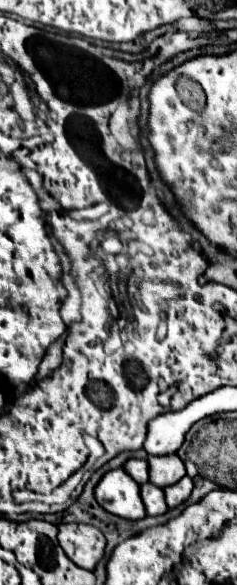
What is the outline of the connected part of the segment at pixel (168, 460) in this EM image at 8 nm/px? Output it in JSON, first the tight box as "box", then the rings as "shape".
{"box":[148,455,186,487],"shape":[[[178,455],[148,457],[148,465],[150,465],[150,481],[158,487],[168,487],[186,475],[184,463]]]}

